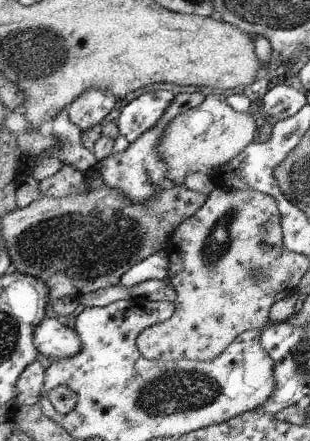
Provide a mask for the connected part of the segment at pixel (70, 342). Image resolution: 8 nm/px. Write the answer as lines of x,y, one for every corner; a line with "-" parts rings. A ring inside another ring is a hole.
48,316
39,324
34,334
36,346
43,356
69,359
82,350
81,338
57,316

